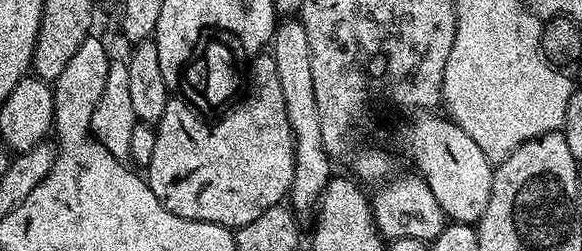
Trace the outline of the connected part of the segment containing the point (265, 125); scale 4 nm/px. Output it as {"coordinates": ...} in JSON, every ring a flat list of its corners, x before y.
{"coordinates":[[261,53,251,62,252,88,248,96,244,100,241,98,229,115,221,114,217,123,207,123,204,120,207,118,187,99,172,97,166,105,166,113,162,113,159,123,155,124,154,158,146,168,146,178,154,197,158,197,170,213,183,219,197,219,235,229,250,225,254,217,262,217,266,209,281,206,289,198,294,181,296,142,290,129,290,117,286,117,278,65,274,65,271,53]]}

